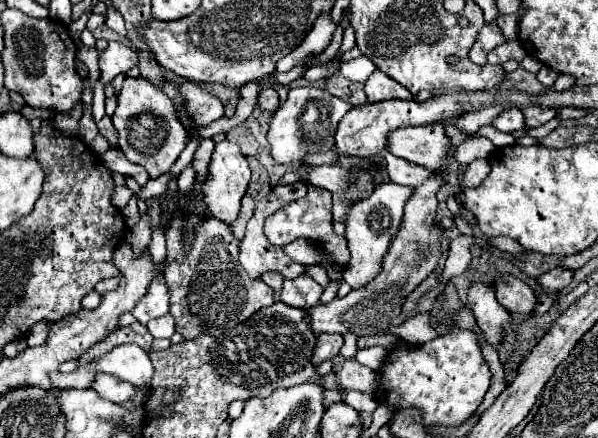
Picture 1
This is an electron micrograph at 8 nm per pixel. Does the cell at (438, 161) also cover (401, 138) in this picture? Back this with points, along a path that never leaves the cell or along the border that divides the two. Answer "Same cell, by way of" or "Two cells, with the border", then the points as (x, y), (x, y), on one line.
Same cell, by way of (415, 155)

